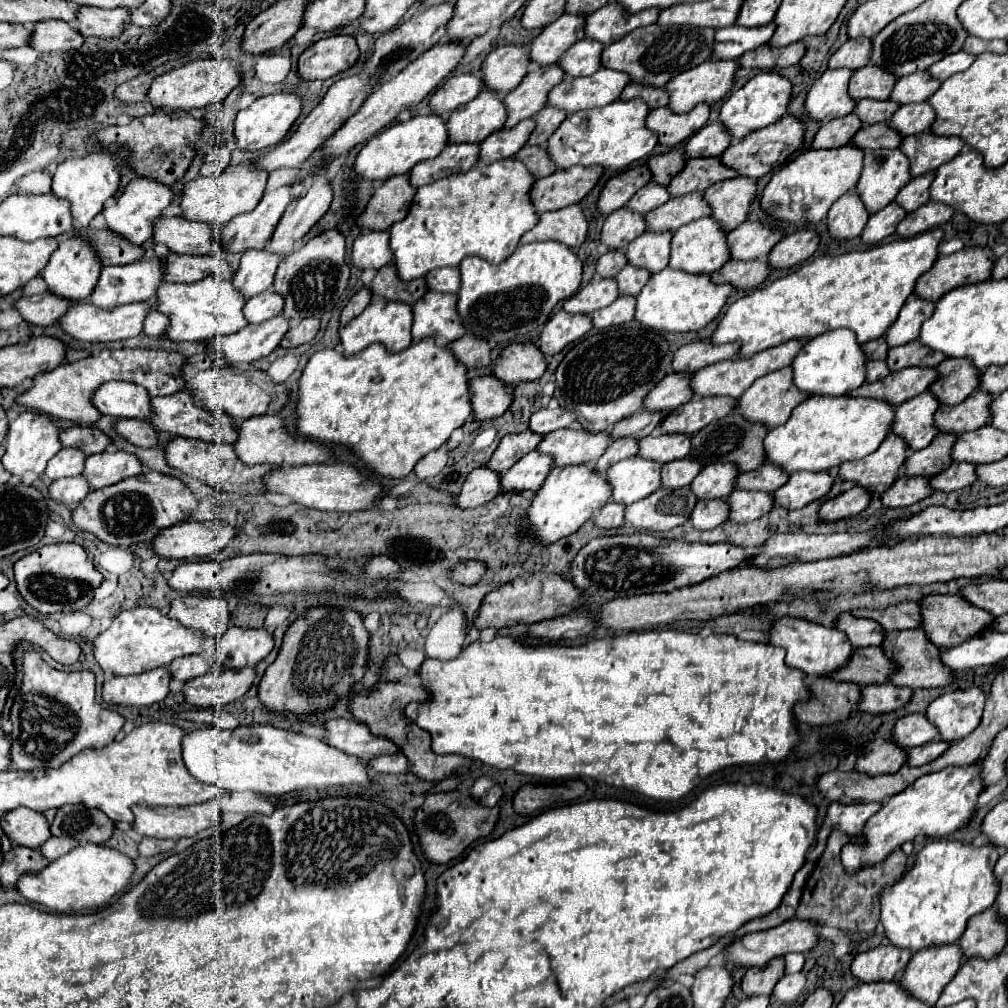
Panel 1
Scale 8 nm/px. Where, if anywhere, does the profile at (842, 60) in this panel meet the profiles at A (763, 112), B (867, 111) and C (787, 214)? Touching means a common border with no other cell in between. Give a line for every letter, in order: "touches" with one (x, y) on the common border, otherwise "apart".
A: apart
B: apart
C: apart

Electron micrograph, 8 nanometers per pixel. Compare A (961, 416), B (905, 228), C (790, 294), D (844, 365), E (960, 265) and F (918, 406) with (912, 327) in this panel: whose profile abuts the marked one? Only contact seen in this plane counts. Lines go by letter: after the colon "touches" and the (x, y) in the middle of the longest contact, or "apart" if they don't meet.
A: apart
B: apart
C: touches (897, 314)
D: apart
E: touches (922, 299)
F: apart

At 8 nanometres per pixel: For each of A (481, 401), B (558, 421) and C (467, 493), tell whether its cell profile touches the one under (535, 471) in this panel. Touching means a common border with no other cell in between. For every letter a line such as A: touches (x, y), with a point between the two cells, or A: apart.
A: apart
B: apart
C: touches (499, 484)

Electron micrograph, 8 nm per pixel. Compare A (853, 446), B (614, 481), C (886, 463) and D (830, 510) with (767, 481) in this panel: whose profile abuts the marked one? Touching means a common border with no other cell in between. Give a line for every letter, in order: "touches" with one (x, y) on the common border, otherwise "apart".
A: touches (777, 467)
B: apart
C: apart
D: apart

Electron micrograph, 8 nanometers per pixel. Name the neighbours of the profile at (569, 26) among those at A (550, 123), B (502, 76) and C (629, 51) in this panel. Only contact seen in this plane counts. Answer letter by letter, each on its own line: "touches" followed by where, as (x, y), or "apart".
A: apart
B: touches (528, 52)
C: apart

